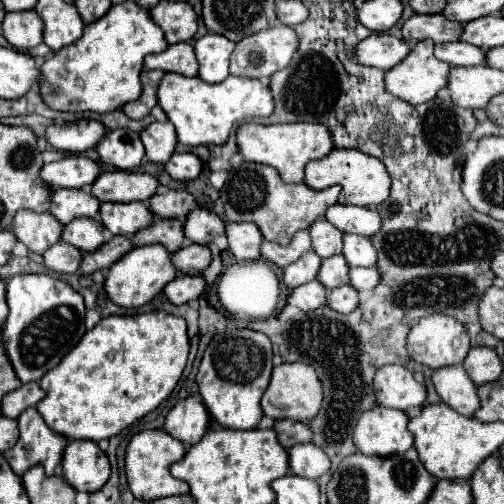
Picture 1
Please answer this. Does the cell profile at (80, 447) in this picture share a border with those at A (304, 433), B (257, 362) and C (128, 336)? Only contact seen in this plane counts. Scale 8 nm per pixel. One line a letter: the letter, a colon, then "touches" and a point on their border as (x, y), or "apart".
A: apart
B: apart
C: touches (83, 439)

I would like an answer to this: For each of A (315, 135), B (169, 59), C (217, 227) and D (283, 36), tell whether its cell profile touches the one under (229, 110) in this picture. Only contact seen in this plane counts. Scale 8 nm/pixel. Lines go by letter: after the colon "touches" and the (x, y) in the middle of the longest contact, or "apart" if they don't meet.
A: touches (244, 121)
B: touches (181, 74)
C: apart
D: touches (244, 76)

